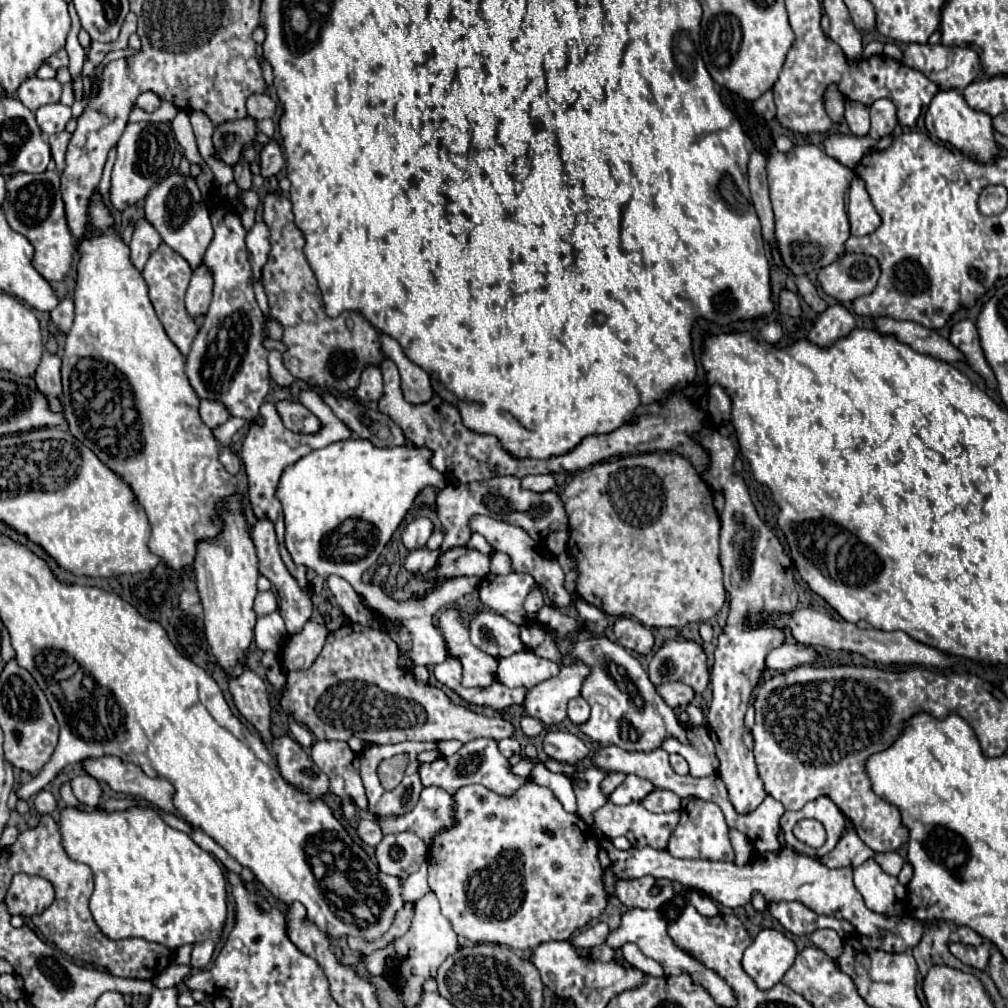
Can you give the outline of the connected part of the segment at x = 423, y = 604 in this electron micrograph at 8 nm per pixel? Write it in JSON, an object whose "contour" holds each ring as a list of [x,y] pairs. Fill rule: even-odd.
{"contour":[[[456,577],[452,581],[444,581],[436,591],[432,591],[430,595],[426,597],[416,597],[416,599],[408,599],[408,601],[400,601],[396,603],[394,599],[386,597],[384,595],[362,595],[362,601],[364,605],[368,605],[368,609],[372,609],[378,617],[398,617],[404,627],[408,627],[408,631],[412,633],[412,639],[414,639],[414,655],[410,655],[408,659],[414,663],[414,665],[438,665],[440,661],[446,661],[448,659],[448,649],[444,645],[444,637],[440,637],[440,631],[432,625],[432,615],[442,609],[444,605],[448,603],[454,603],[458,599],[462,599],[462,593],[472,593],[474,589],[478,589],[478,583],[480,579],[478,577]]]}

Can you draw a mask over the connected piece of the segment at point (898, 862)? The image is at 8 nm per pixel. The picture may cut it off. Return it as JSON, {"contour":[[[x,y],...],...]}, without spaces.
{"contour":[[[894,851],[876,853],[874,859],[876,859],[876,863],[878,863],[888,875],[898,875],[900,869],[902,869],[902,865],[904,865],[904,859],[902,859],[898,853],[894,853]]]}

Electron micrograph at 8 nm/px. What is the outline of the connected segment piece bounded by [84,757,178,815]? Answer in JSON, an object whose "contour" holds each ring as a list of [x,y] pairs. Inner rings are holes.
{"contour":[[[98,757],[86,759],[84,769],[88,775],[108,783],[118,793],[136,795],[166,813],[178,815],[174,805],[174,787],[164,779],[152,779],[144,775],[138,765],[122,763],[118,757]]]}

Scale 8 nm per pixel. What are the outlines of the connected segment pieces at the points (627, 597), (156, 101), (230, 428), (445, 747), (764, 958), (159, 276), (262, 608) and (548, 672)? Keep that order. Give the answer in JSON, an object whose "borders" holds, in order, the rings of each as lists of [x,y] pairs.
{"borders":[[[[654,451],[654,453],[640,453],[632,457],[622,457],[618,461],[610,463],[598,463],[582,473],[578,473],[562,491],[560,495],[566,513],[568,513],[568,523],[570,523],[570,539],[568,539],[568,549],[566,553],[576,561],[576,591],[578,595],[602,609],[608,617],[632,617],[640,621],[646,627],[682,627],[688,623],[700,623],[708,621],[718,615],[726,601],[726,589],[722,583],[722,567],[718,559],[718,535],[720,535],[720,519],[718,511],[714,507],[714,491],[712,487],[698,475],[698,471],[692,467],[690,459],[680,457],[678,453],[664,453],[664,451]]],[[[142,93],[138,99],[136,99],[136,107],[148,111],[148,113],[154,113],[158,107],[160,107],[160,97],[156,97],[154,93]]],[[[230,417],[220,429],[214,429],[214,437],[216,437],[224,447],[228,447],[232,435],[234,435],[238,429],[246,427],[246,425],[250,425],[250,421],[246,421],[246,419],[242,419],[242,417]]],[[[440,741],[440,743],[438,743],[438,753],[440,753],[440,755],[446,755],[446,757],[448,757],[448,755],[454,755],[456,751],[462,749],[462,745],[464,745],[462,741]]],[[[764,929],[744,951],[742,967],[752,977],[756,987],[766,991],[782,981],[784,973],[792,967],[794,959],[794,941],[774,929]]],[[[160,245],[148,259],[144,271],[142,271],[142,277],[148,285],[148,291],[150,291],[150,301],[156,309],[156,315],[160,319],[160,323],[164,325],[168,337],[174,341],[174,345],[182,351],[182,355],[188,353],[190,345],[192,345],[192,337],[198,333],[198,325],[194,323],[194,319],[188,317],[186,309],[184,309],[184,295],[186,295],[186,289],[188,289],[188,283],[190,283],[190,277],[192,277],[192,269],[190,265],[178,255],[174,253],[168,245]]],[[[266,591],[266,593],[258,593],[256,595],[256,601],[254,601],[254,609],[258,613],[258,617],[262,615],[268,615],[272,611],[276,611],[276,605],[278,605],[277,595],[272,591]]],[[[524,651],[512,657],[506,657],[504,661],[498,661],[496,675],[498,675],[498,681],[510,689],[514,687],[532,689],[538,683],[558,675],[558,665],[534,655],[532,651]]]]}

